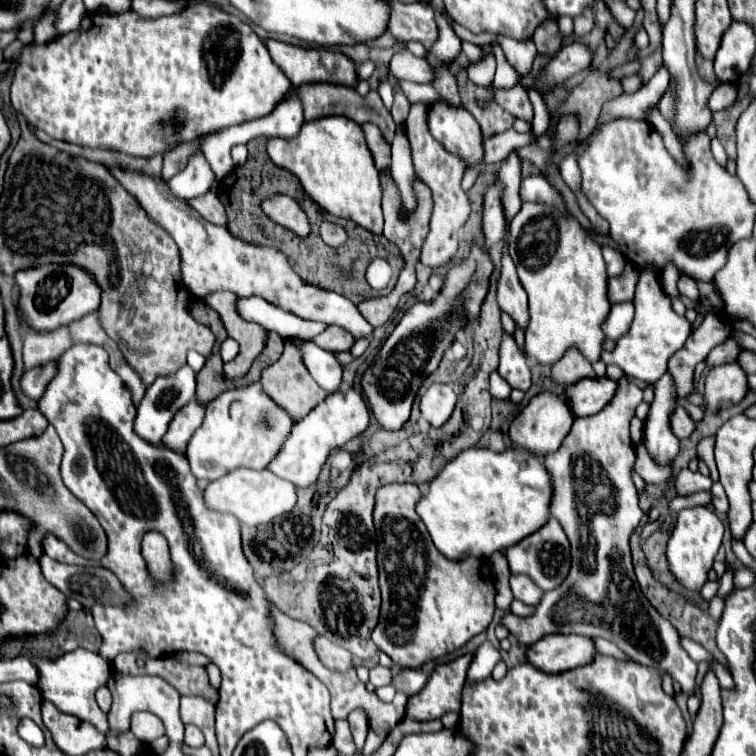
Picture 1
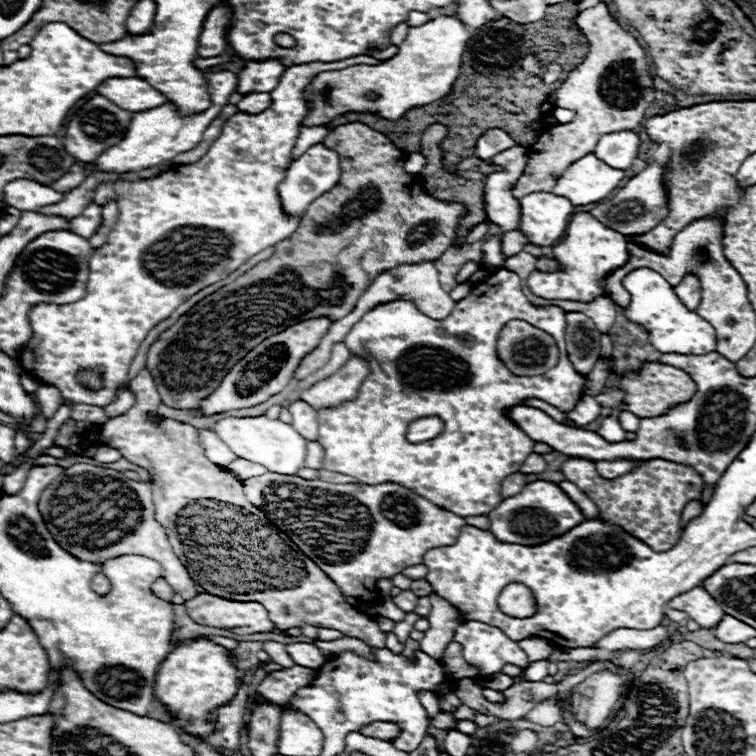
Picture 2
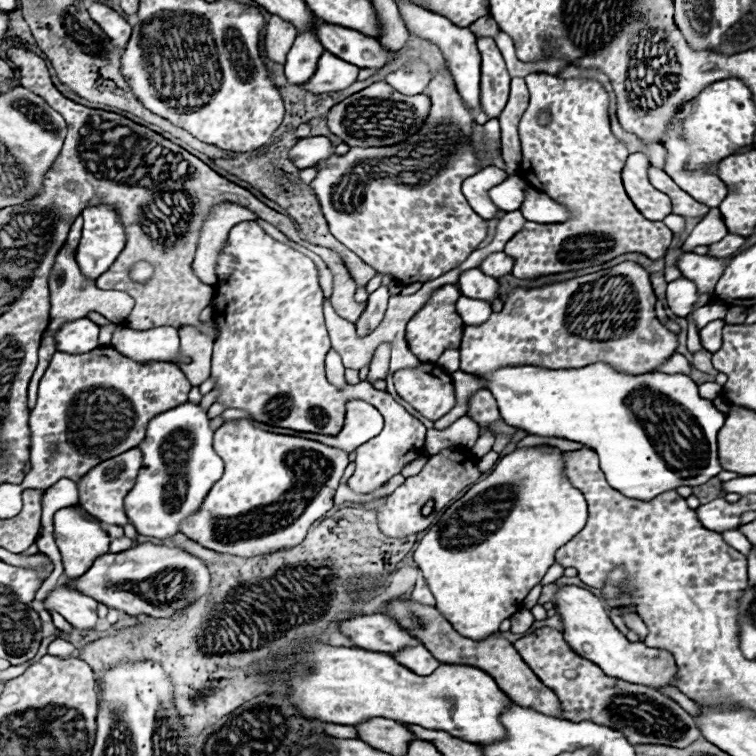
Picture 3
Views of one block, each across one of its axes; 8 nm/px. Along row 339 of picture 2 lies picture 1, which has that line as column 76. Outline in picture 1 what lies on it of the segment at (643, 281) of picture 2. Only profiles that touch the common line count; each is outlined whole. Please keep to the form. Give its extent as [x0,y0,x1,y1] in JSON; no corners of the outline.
[32,650,110,732]

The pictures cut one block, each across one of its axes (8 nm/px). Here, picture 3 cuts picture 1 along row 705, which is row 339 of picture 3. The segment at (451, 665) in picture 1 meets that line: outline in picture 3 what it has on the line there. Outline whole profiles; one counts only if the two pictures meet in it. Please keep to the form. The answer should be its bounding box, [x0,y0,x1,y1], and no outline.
[406,284,464,362]

